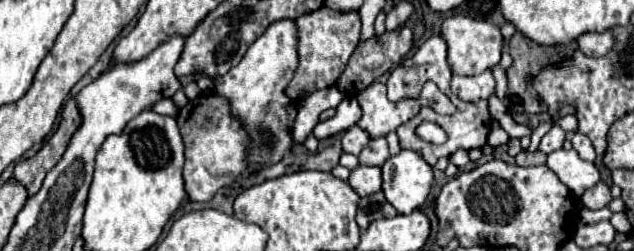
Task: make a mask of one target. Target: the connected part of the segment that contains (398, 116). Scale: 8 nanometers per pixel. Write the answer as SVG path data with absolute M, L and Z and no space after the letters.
M373 82L365 90L357 92L357 102L363 110L363 116L357 122L357 126L363 128L371 138L379 138L379 136L387 136L389 132L395 132L421 108L417 100L391 102L387 98L387 86L383 82Z

